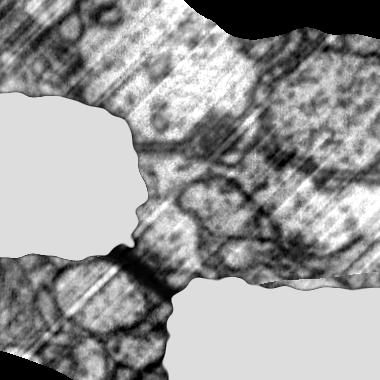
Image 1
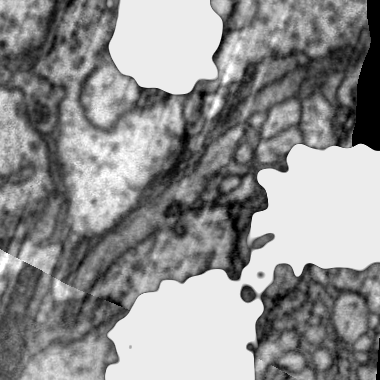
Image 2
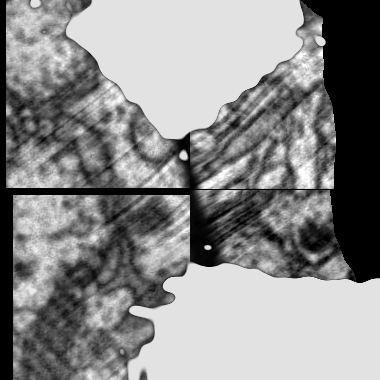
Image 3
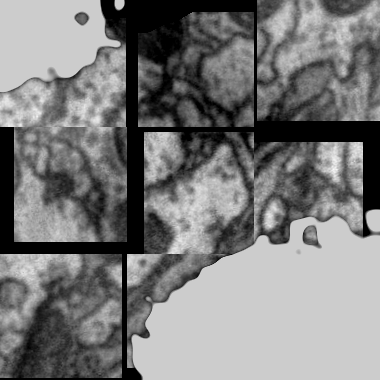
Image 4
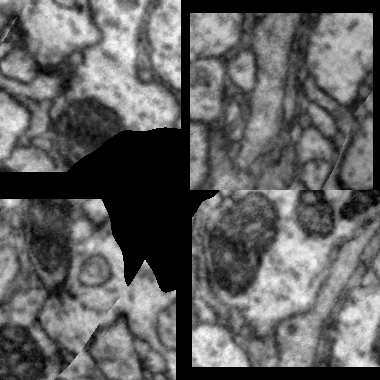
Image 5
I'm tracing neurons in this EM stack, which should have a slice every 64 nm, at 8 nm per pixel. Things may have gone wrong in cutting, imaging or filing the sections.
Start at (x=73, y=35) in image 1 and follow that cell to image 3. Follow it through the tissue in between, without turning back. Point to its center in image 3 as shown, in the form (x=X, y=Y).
(x=21, y=322)

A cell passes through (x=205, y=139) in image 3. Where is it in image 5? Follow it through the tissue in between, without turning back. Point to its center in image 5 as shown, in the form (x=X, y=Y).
(x=321, y=119)

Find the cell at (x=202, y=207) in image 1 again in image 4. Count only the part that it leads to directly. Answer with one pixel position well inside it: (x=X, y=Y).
(x=158, y=136)

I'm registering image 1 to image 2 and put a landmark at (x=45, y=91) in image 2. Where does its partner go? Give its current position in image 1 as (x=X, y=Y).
(x=235, y=141)

